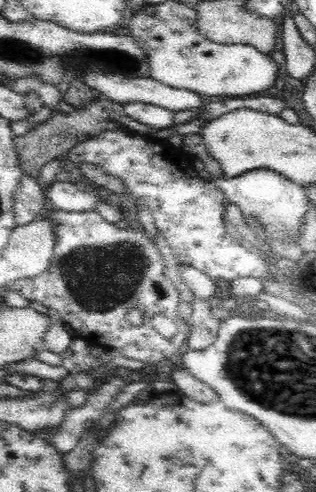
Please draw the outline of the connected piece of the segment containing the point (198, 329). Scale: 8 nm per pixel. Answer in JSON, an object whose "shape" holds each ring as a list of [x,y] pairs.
{"shape":[[[193,294],[191,299],[192,313],[187,326],[189,329],[189,336],[185,344],[185,350],[200,351],[212,347],[216,343],[217,331],[219,330],[221,322],[216,320],[210,309],[213,307],[205,301]]]}

